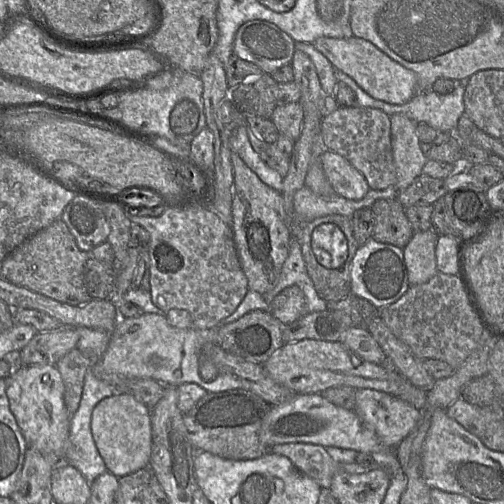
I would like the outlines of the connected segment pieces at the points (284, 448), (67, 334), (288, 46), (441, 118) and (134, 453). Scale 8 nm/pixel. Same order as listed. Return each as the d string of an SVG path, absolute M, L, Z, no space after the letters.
M307 443L277 444L269 449L274 454L287 457L304 475L313 479L321 488L329 489L335 473L342 469L351 474L362 474L374 469L356 461L338 464L321 445Z
M61 327L50 332L37 332L20 350L20 359L24 366L56 366L62 357L77 348L78 341L78 333L71 327Z
M250 20L240 26L233 42L233 54L257 65L264 74L291 62L295 41L273 23Z
M353 79L356 87L355 106L370 107L384 111L389 116L402 114L416 123L426 123L438 131L453 132L459 118L464 113L465 81L459 81L454 90L445 95L437 94L433 90L417 93L404 104L390 104L371 97Z
M120 392L104 398L95 406L91 417L92 437L107 471L117 478L149 468L152 448L150 412L133 396Z

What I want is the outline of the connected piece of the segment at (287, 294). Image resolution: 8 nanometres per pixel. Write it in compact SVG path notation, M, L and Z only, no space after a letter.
M296 285L285 288L270 304L270 312L283 326L300 319L309 313L303 291Z

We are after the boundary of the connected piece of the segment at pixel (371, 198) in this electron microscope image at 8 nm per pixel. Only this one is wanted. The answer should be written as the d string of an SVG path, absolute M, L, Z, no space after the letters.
M304 185L294 195L294 211L299 220L305 221L332 214L352 217L356 210L371 208L378 199L395 199L397 197L398 190L395 186L383 190L370 189L364 198L352 200L338 194L329 197L318 196Z

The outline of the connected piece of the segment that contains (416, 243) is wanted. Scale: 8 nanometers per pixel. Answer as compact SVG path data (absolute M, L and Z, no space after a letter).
M432 228L415 232L404 247L409 286L423 284L439 272L435 255L437 238L438 234Z

